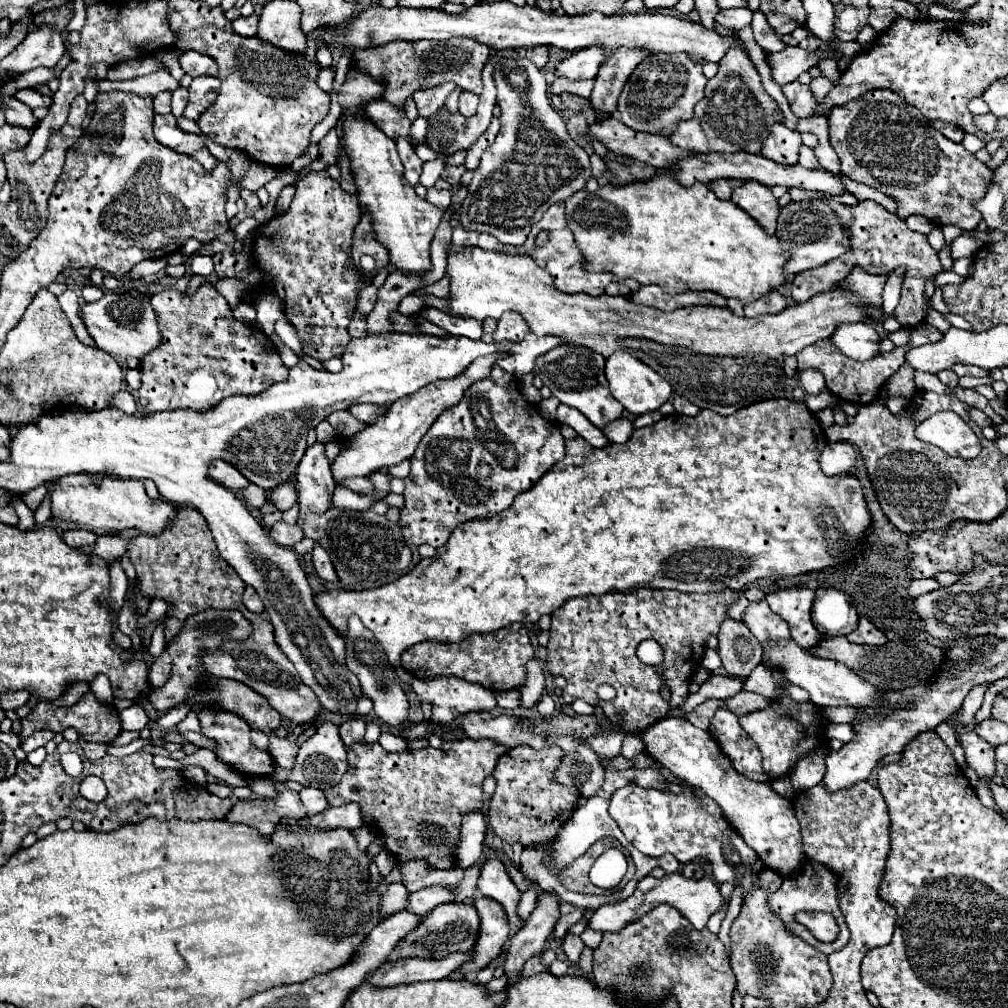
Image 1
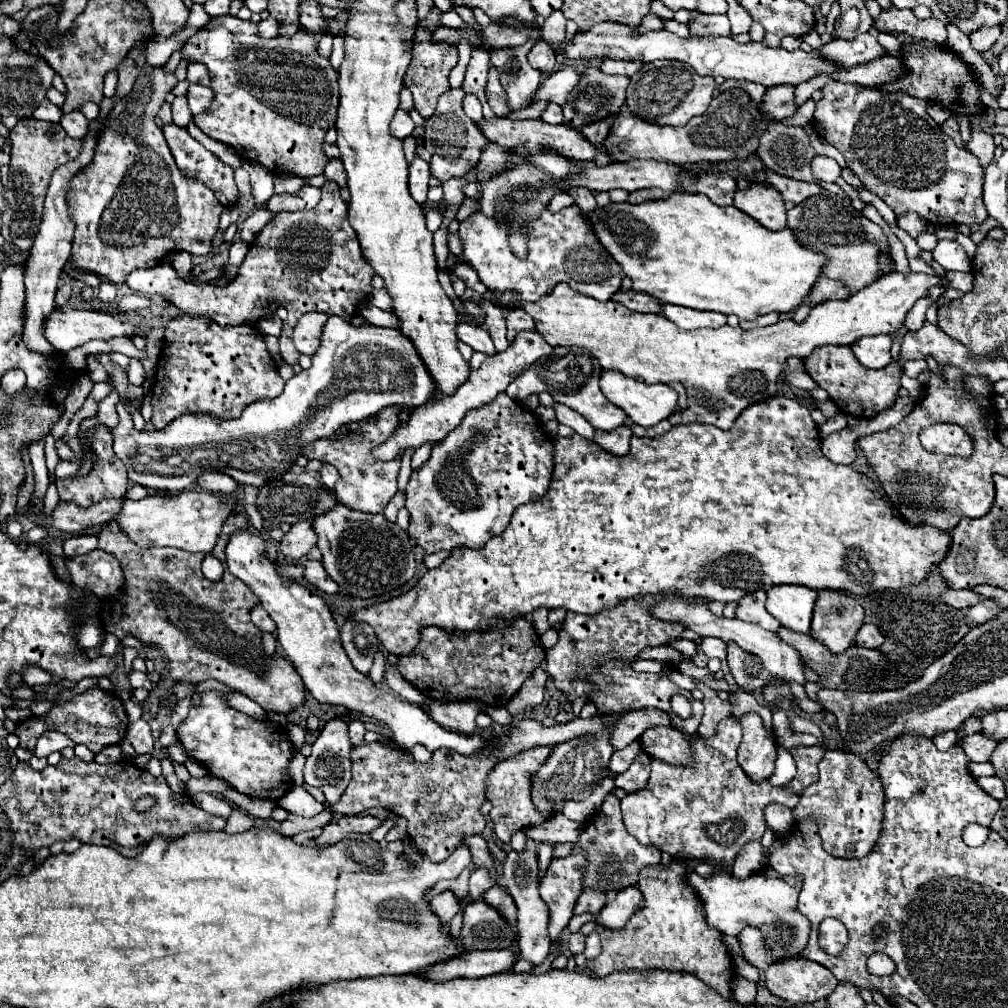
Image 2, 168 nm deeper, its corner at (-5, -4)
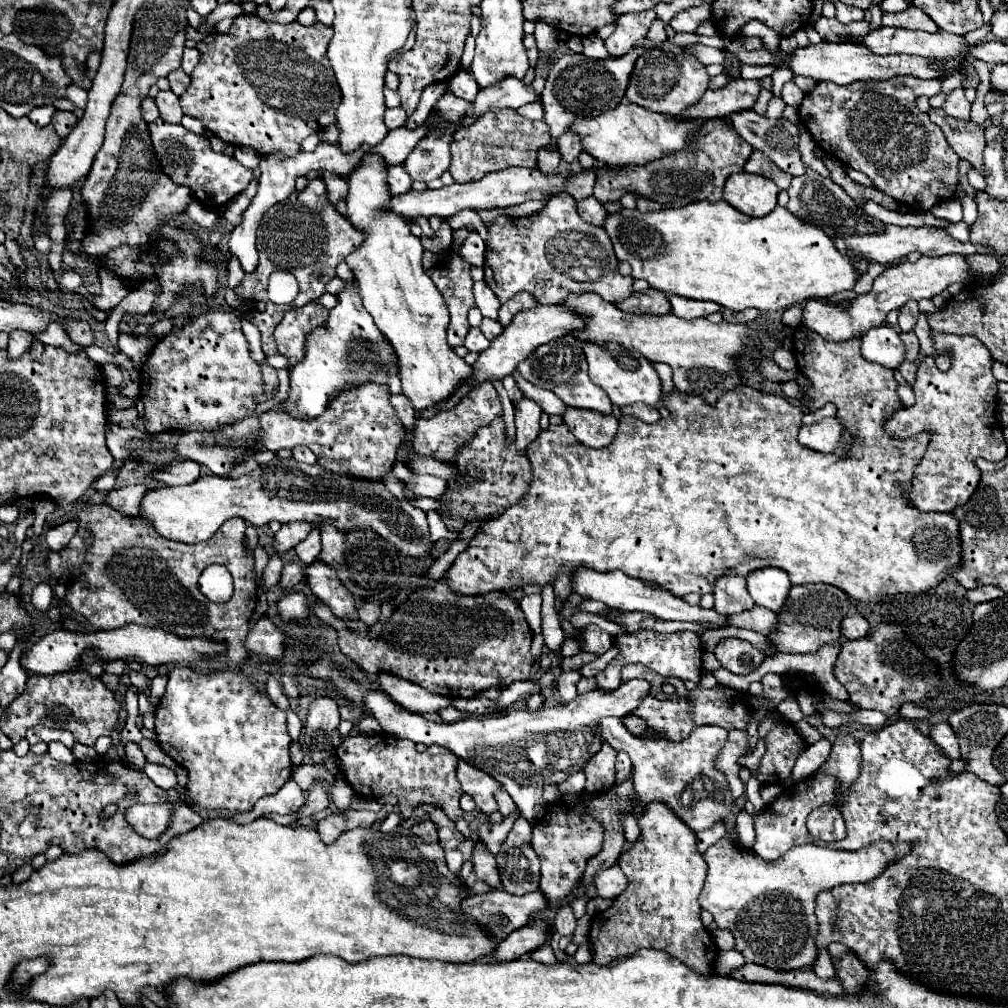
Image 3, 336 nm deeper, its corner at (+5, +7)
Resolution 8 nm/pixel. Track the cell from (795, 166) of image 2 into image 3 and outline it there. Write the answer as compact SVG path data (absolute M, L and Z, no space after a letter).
M752 109L732 113L730 121L732 121L734 129L740 133L740 137L744 141L748 141L754 149L764 151L782 171L790 173L792 177L798 177L798 175L802 175L806 171L804 163L800 159L800 151L798 151L798 125L792 125L792 123L784 121L784 119L766 119L766 117L758 115L758 113L754 113Z

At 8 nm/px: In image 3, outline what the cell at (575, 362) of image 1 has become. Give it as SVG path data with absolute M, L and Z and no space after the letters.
M564 337L552 343L546 343L542 347L538 347L526 361L522 361L518 365L518 371L534 385L544 387L552 393L556 393L568 407L578 407L578 409L590 409L590 411L598 411L602 415L610 415L612 413L612 403L608 399L608 395L590 381L588 377L588 363L586 357L582 353L582 343L576 337Z

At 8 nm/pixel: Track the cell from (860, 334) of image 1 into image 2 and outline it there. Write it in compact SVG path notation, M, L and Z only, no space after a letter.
M888 334L862 336L852 344L852 352L858 358L858 362L864 364L866 368L880 370L892 362L890 346L892 346L892 340Z

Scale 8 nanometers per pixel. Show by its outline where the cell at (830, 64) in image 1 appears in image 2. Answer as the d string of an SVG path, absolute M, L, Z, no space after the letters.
M828 82L822 92L824 96L820 102L816 102L814 112L816 132L842 152L848 168L860 178L864 188L882 198L894 210L894 214L902 216L906 212L916 212L934 226L974 226L988 218L982 202L984 168L970 150L958 148L954 140L946 136L942 128L928 116L926 100L912 98L904 92L880 92L842 82Z

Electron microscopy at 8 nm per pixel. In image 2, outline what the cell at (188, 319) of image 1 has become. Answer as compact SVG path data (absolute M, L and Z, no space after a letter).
M178 316L170 318L166 324L162 356L156 366L156 382L152 386L152 426L164 428L170 420L182 414L206 412L216 414L220 418L238 418L246 404L252 404L260 398L274 398L282 394L284 380L278 374L278 368L264 344L264 336L254 326L226 326L214 324L214 320L194 318L194 316Z

